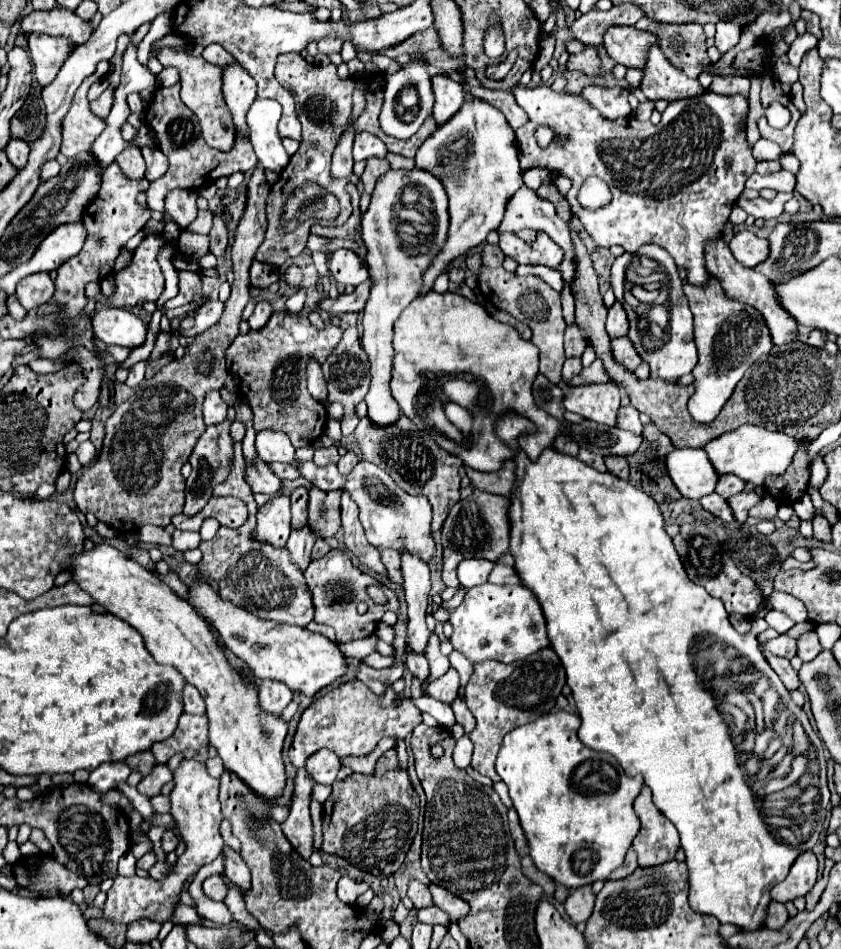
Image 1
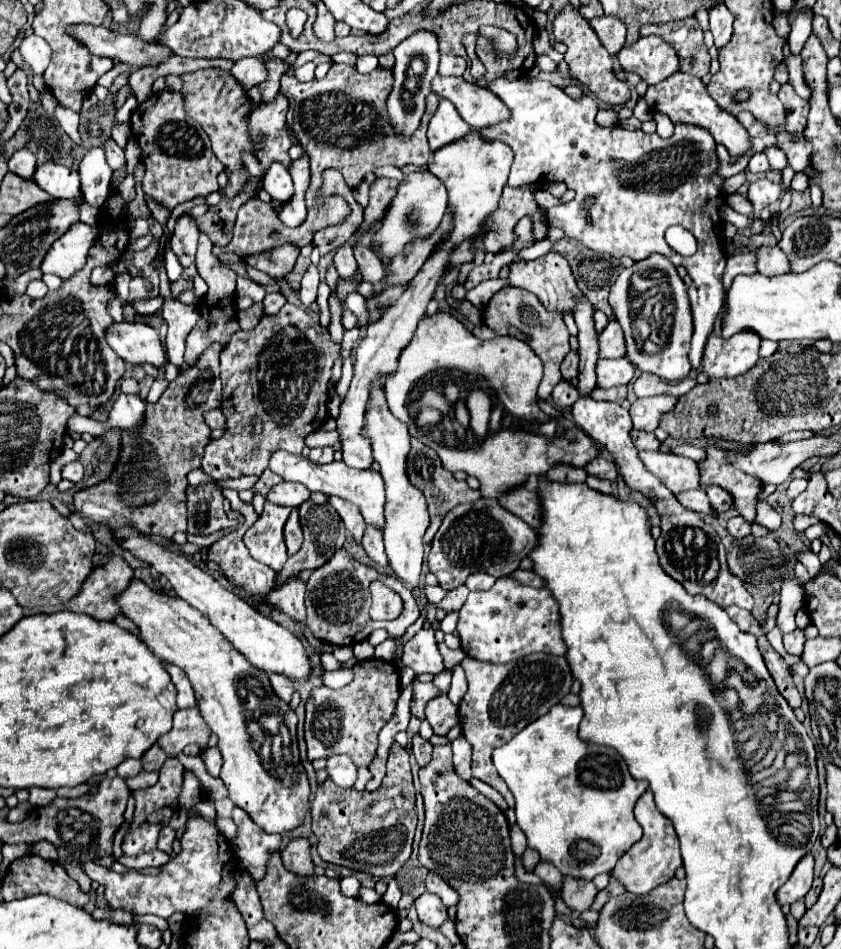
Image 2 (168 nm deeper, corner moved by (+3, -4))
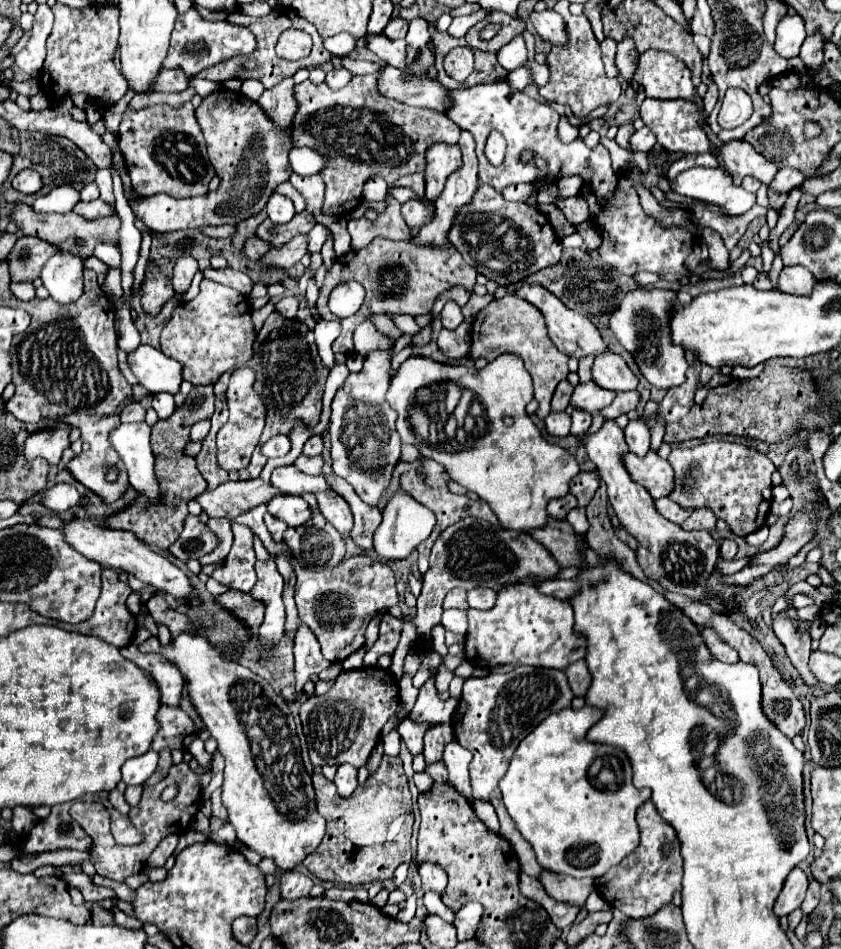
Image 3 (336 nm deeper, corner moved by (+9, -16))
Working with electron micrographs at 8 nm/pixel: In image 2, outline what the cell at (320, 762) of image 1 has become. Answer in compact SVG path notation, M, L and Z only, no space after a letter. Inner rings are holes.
M330 756L326 768L328 768L328 776L332 778L332 782L338 784L340 788L354 786L358 768L356 768L356 764L352 764L352 760L348 756Z

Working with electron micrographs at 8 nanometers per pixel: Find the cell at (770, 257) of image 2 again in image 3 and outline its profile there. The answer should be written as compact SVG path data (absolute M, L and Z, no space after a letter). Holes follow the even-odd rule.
M784 266L778 276L778 288L788 294L806 294L812 284L816 284L816 278L802 266Z

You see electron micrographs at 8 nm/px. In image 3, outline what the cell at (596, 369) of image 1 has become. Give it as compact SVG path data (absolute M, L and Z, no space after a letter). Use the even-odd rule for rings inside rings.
M630 390L630 392L618 392L616 398L614 398L614 402L612 402L610 406L602 408L600 414L602 414L604 418L618 418L620 414L626 414L626 412L634 410L636 404L638 404L638 400L640 400L640 394L638 394L636 390Z

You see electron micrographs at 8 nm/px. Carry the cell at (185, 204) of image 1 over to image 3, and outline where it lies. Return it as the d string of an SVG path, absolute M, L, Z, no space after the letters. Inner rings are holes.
M180 256L176 260L174 274L172 274L172 284L176 294L182 294L190 286L196 272L198 272L198 262L192 256Z

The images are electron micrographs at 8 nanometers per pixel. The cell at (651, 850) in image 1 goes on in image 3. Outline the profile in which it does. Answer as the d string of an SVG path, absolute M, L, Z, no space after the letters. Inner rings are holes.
M650 800L638 808L636 822L640 828L640 846L626 860L622 860L622 864L606 872L606 876L600 876L596 880L596 890L610 906L618 908L626 916L646 918L652 916L662 904L668 904L672 894L682 888L682 856L674 828L658 816Z

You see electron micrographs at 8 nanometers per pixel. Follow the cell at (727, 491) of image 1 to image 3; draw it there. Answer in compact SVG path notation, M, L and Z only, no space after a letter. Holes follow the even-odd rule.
M698 508L682 524L682 528L686 528L686 530L708 530L708 532L712 532L714 526L716 526L716 522L718 522L718 518L714 516L714 512L708 512L708 508Z

